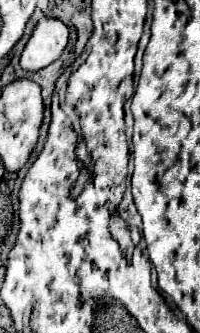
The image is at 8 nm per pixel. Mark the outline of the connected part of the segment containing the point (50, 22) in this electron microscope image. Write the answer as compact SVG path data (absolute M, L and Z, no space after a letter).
M42 17L22 51L20 65L24 71L38 71L56 61L68 45L68 27L56 17Z

